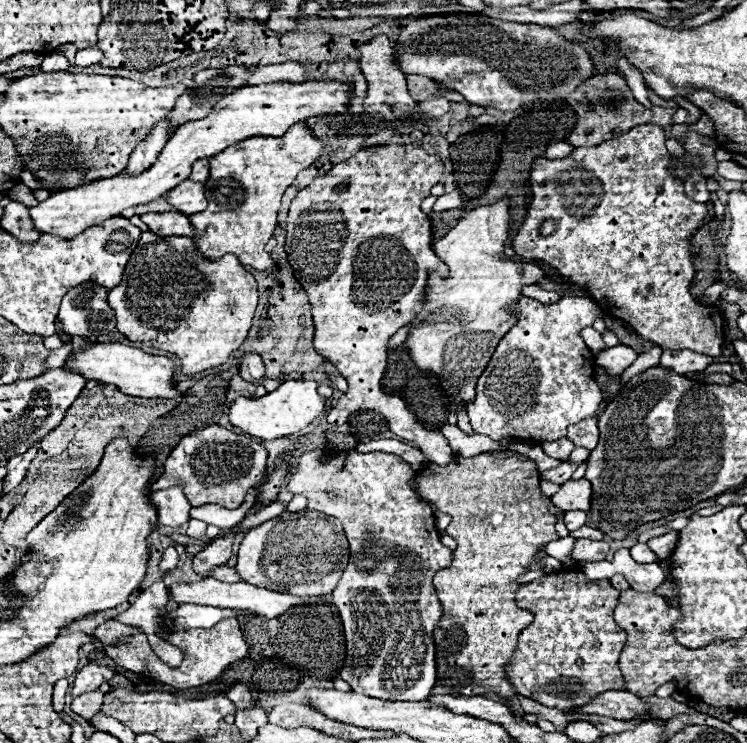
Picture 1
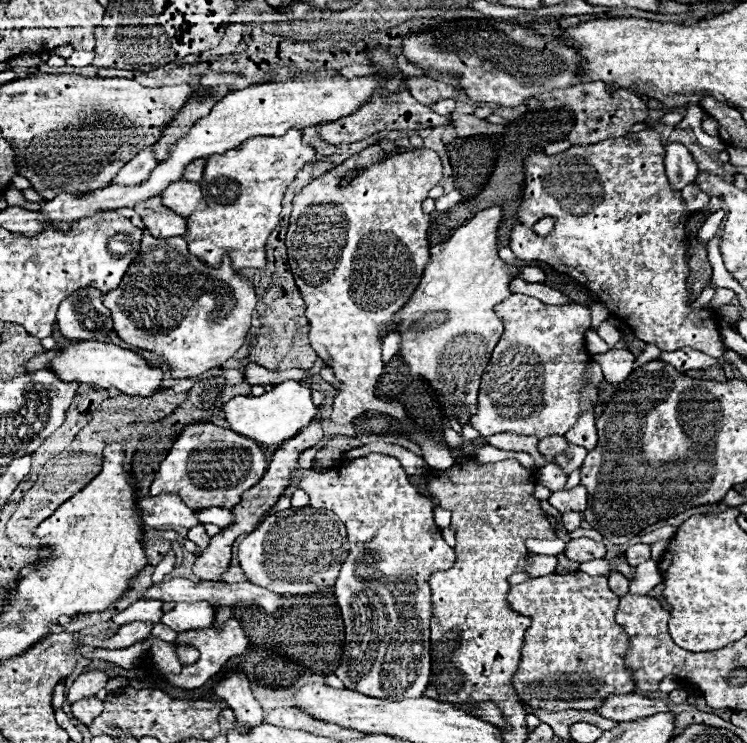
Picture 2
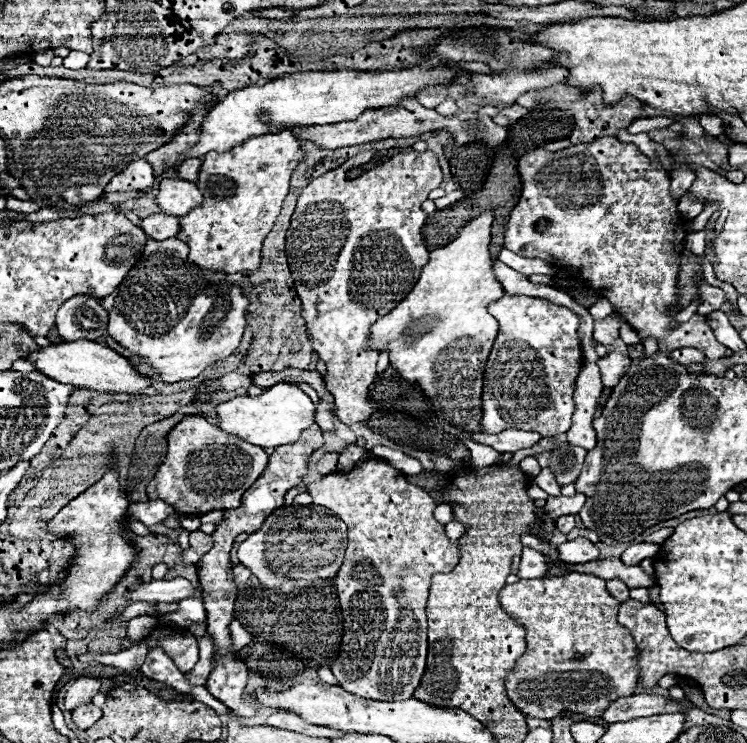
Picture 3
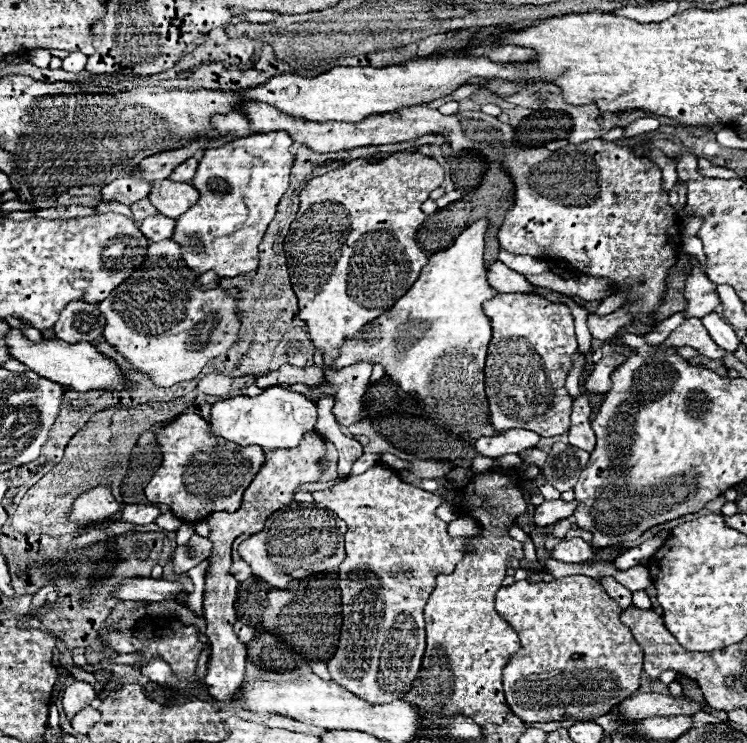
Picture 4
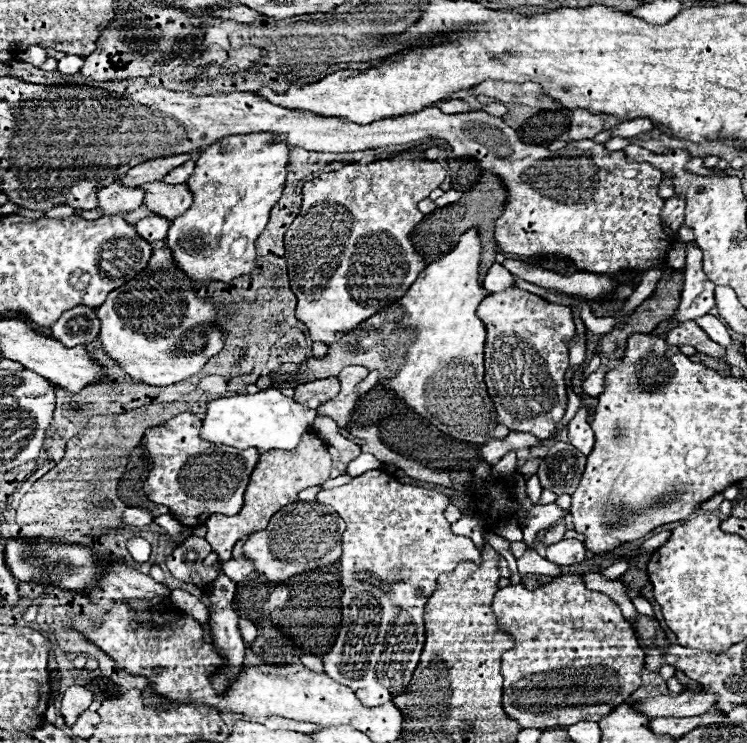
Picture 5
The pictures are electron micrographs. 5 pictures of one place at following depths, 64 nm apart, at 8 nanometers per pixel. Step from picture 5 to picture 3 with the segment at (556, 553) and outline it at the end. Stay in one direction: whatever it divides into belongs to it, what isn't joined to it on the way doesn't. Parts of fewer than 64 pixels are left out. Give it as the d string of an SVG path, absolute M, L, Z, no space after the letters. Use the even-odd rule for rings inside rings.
M576 538L558 546L560 560L566 564L586 564L600 558L600 548L588 538Z

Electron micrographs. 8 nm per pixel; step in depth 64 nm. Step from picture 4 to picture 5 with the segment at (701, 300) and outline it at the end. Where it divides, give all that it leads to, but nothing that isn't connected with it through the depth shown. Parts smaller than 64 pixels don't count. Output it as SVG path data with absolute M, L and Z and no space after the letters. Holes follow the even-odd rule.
M686 246L686 278L682 290L682 302L674 314L676 322L686 322L708 314L716 306L714 284L702 272L702 252Z

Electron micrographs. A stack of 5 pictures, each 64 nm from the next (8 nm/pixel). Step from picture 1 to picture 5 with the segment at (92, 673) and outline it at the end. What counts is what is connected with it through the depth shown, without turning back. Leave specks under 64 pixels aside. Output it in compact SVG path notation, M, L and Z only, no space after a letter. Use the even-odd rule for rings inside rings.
M74 684L64 692L60 710L66 720L66 726L72 726L76 722L78 714L82 714L90 706L92 698L94 698L94 694L86 686L80 686L80 684Z

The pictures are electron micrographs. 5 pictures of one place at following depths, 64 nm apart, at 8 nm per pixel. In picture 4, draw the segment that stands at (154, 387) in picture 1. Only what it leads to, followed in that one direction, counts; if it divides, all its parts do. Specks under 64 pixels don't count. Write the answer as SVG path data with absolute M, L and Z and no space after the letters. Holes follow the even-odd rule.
M12 330L8 332L8 346L10 346L10 354L14 360L20 360L22 364L26 364L32 372L58 382L62 386L66 386L68 390L124 390L124 388L132 388L130 380L122 374L120 366L104 356L102 352L98 352L96 346L92 346L90 342L78 342L78 344L68 344L62 340L42 340L42 342L32 342L28 340L20 330Z

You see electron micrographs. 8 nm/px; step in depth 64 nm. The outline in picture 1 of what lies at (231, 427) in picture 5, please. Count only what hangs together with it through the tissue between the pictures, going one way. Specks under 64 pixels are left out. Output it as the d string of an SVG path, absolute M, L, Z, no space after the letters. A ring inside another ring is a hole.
M286 380L278 390L268 392L262 398L236 398L230 406L230 422L262 440L276 440L282 436L298 434L308 428L326 410L326 398L318 394L318 382L314 380Z

